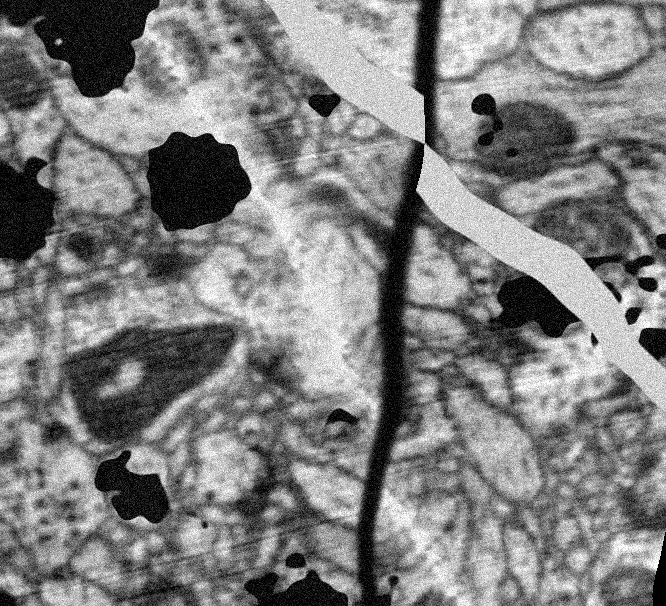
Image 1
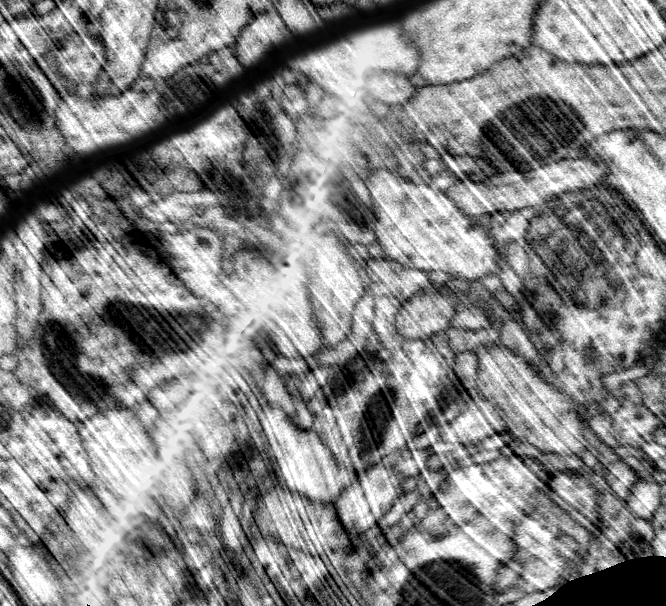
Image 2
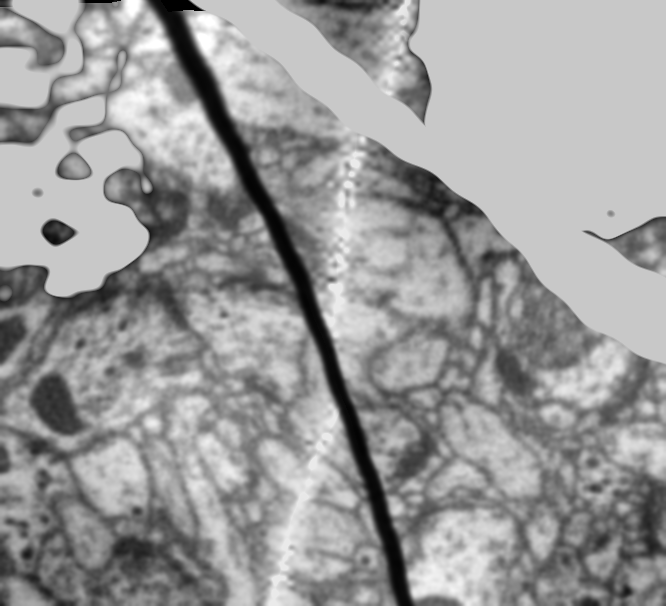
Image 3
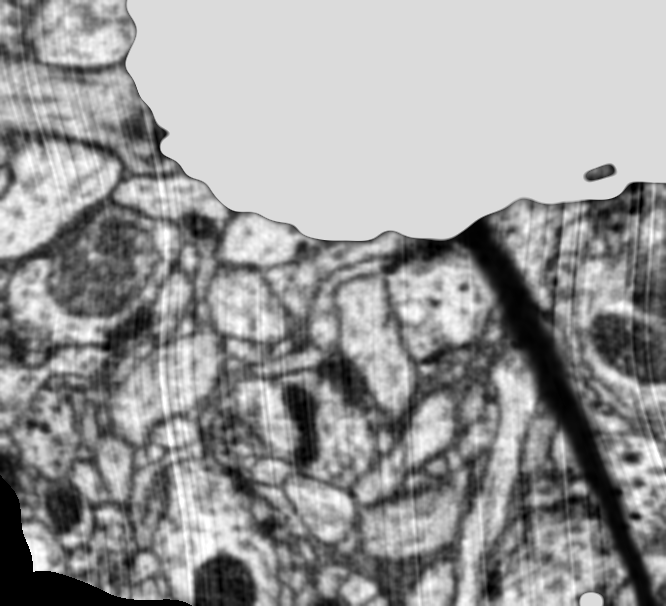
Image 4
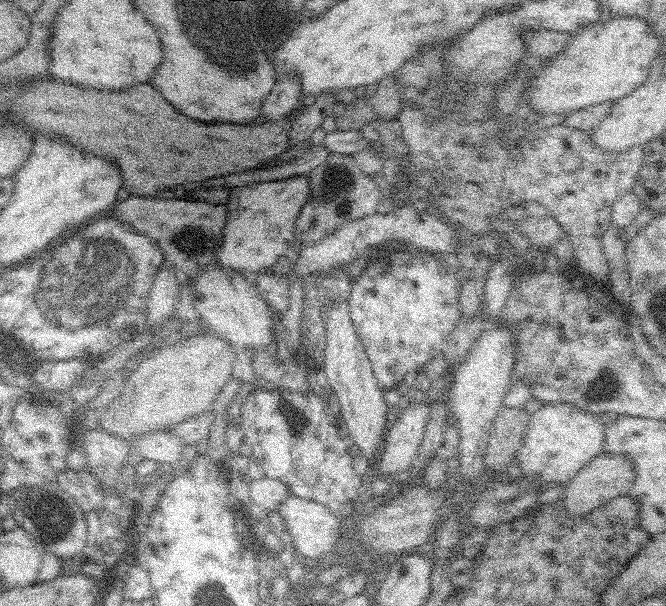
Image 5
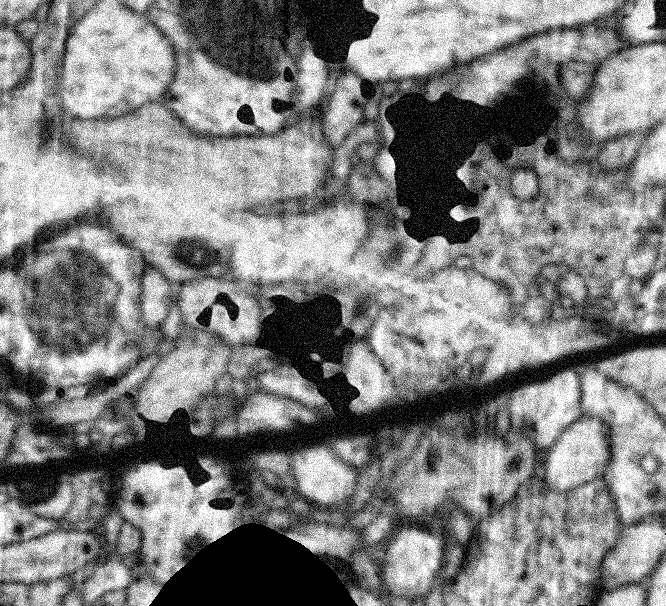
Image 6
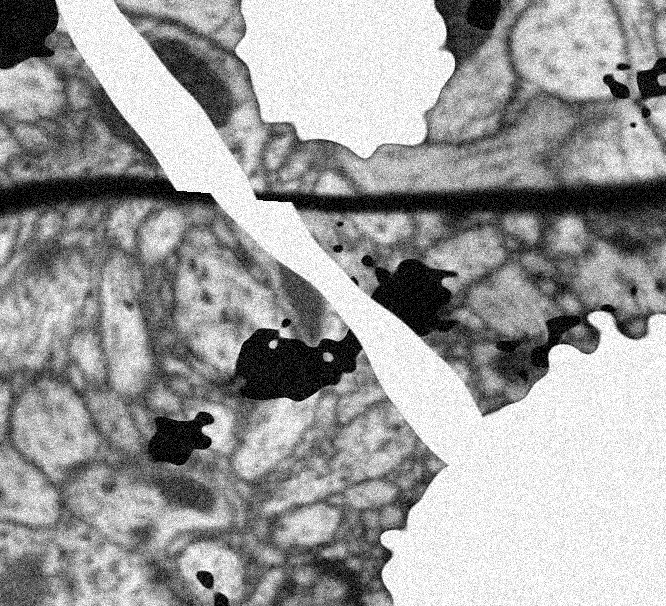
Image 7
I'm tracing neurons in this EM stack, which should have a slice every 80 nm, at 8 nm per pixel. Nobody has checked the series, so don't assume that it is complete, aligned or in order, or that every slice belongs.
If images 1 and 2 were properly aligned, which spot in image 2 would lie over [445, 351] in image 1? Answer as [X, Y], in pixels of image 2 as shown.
[488, 330]

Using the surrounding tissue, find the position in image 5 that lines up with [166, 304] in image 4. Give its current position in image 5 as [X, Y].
[157, 315]

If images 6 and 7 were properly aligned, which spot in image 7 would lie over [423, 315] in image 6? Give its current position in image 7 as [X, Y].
[227, 287]

